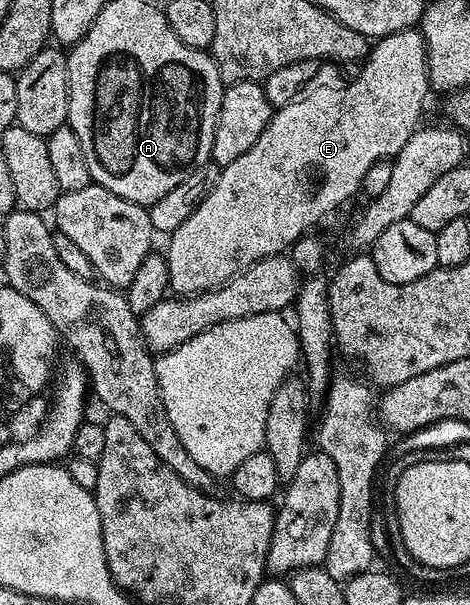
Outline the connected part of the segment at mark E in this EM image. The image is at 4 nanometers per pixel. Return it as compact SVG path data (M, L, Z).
M407 28L398 30L389 36L379 37L375 41L374 50L369 51L363 61L362 67L364 69L357 74L356 80L350 81L345 88L320 88L317 92L309 91L293 100L285 108L275 109L272 121L266 126L266 130L262 130L262 134L258 134L258 142L254 142L254 146L250 146L250 150L246 150L246 154L242 154L242 158L234 158L234 162L220 168L220 177L214 182L210 194L206 194L206 198L197 206L194 214L190 214L190 218L186 218L186 222L182 222L182 226L178 226L178 230L170 233L169 240L172 241L168 244L168 252L166 251L169 268L168 287L177 297L196 296L199 292L209 292L212 288L220 288L242 270L254 266L254 262L267 256L287 253L296 240L313 231L312 227L319 220L326 219L335 208L342 207L355 192L361 191L364 175L376 162L394 158L400 153L402 146L406 146L406 142L410 142L410 138L416 133L417 128L421 127L420 111L424 108L424 99L427 98L428 92L430 93L427 46L424 43L422 32L416 28Z

